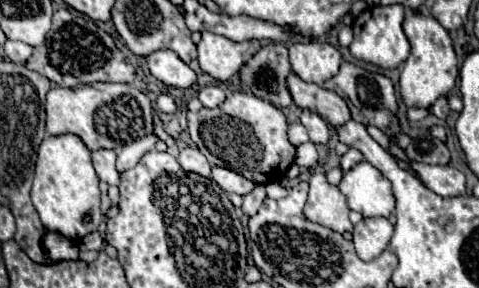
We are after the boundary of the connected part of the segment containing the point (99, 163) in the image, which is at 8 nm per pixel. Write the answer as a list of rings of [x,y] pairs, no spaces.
[[[99,149],[91,153],[93,167],[101,181],[107,185],[119,185],[119,173],[115,169],[115,151],[113,149]]]

